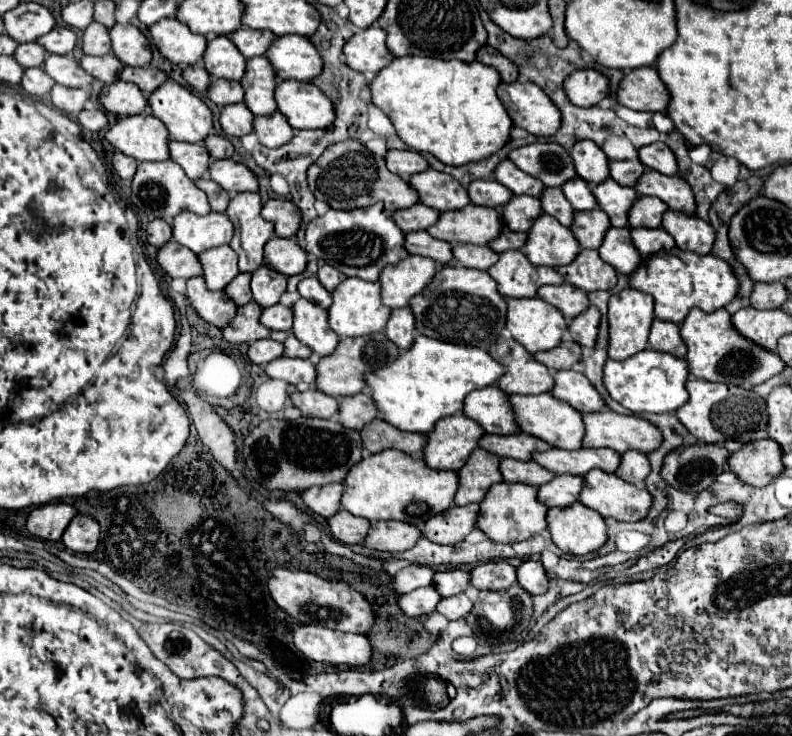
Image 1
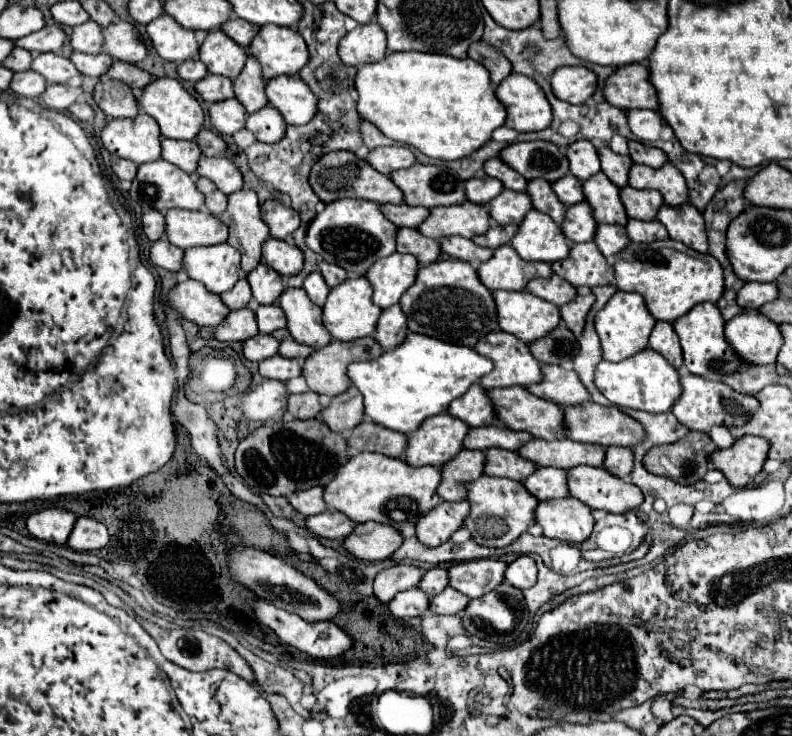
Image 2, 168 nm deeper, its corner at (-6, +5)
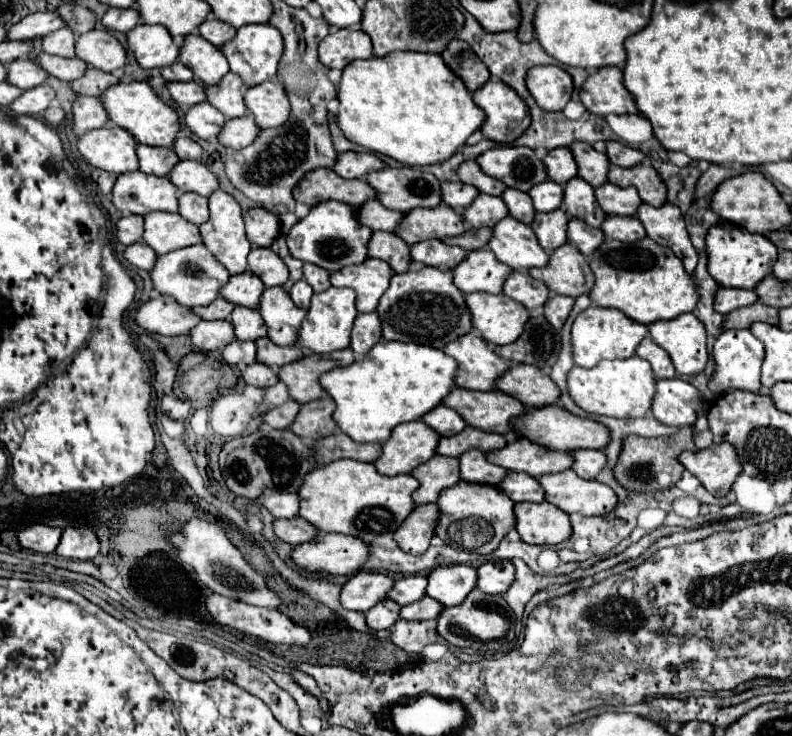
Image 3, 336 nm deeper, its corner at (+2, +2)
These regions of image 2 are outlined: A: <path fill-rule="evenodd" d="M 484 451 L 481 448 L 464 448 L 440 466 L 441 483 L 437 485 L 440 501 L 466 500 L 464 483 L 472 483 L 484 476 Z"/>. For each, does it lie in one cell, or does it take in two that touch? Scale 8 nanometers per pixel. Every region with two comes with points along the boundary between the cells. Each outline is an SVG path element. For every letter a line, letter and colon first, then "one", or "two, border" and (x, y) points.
A: one

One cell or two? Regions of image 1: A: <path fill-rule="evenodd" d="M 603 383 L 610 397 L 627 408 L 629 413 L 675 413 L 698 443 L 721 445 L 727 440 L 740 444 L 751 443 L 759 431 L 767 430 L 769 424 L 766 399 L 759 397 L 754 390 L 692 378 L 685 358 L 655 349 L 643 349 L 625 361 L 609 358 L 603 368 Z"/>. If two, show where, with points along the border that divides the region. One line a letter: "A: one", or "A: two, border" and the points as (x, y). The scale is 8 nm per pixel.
A: two, border (690, 376), (685, 383), (689, 396), (675, 413)

